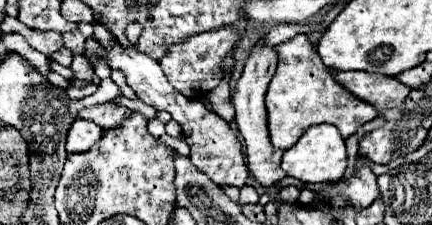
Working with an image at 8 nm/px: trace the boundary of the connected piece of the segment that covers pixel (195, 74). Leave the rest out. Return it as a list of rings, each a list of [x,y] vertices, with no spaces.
[[[222,26],[218,30],[208,30],[208,32],[202,32],[198,36],[188,38],[182,44],[172,46],[170,52],[160,60],[160,66],[162,66],[168,82],[176,90],[186,94],[188,98],[204,96],[204,94],[208,94],[212,88],[216,88],[220,84],[220,80],[224,76],[222,62],[234,50],[238,40],[240,40],[240,32],[234,26]]]

